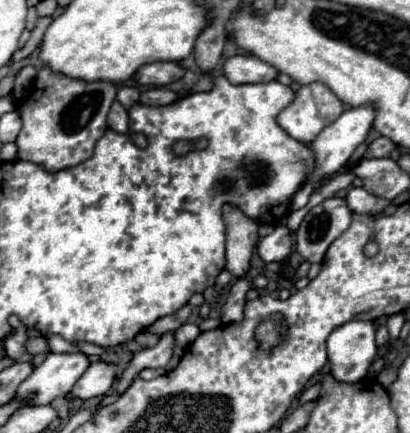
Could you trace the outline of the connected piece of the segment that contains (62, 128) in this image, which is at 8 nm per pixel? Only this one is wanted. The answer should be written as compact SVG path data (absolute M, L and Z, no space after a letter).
M42 68L36 76L34 92L18 104L22 118L22 132L16 138L18 158L40 164L50 172L84 162L106 132L106 116L114 98L116 86L110 82L74 80Z

